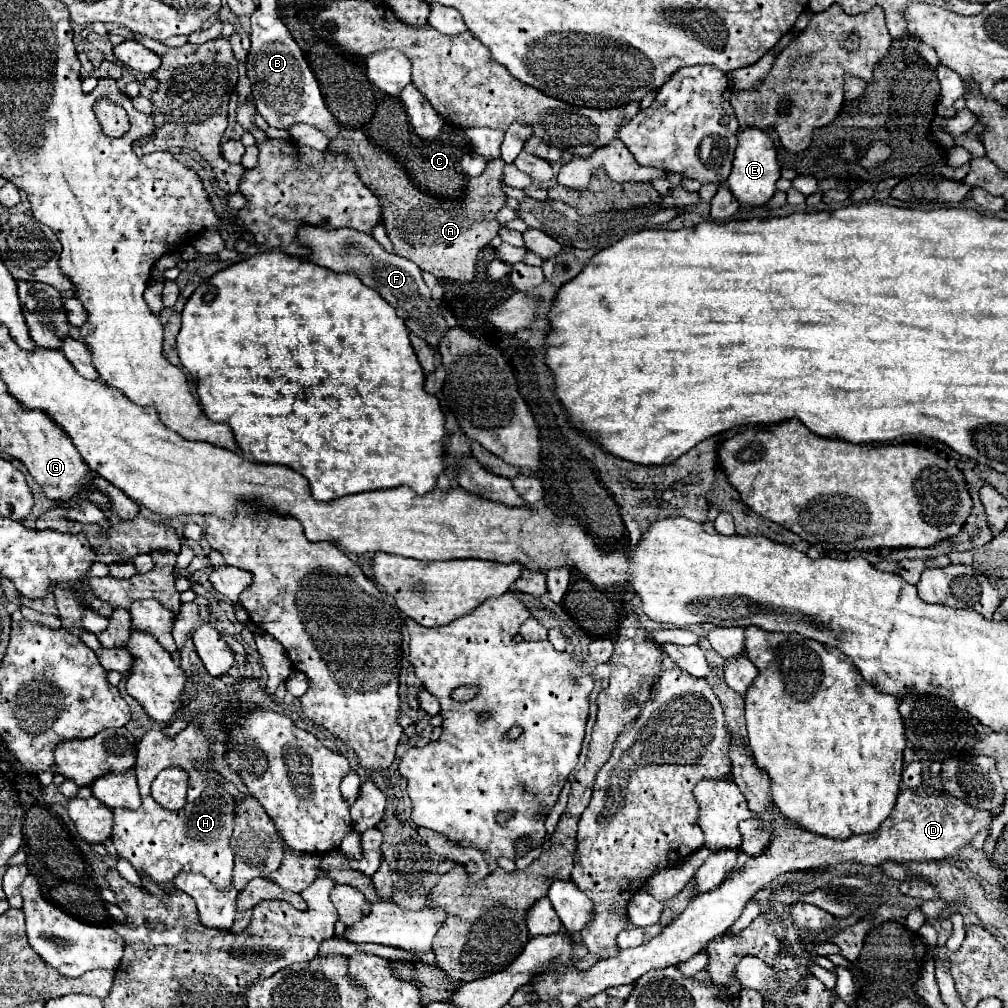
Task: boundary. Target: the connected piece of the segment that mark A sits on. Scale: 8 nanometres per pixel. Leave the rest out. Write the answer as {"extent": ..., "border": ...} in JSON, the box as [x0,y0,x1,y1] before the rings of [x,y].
{"extent":[328,129,506,281],"border":[[[340,129],[338,137],[328,145],[328,151],[338,151],[350,157],[364,185],[380,197],[382,223],[392,241],[394,253],[414,261],[422,271],[430,271],[436,279],[472,281],[478,251],[488,245],[500,231],[496,213],[506,205],[506,193],[500,187],[504,161],[490,161],[480,177],[466,183],[464,199],[448,201],[438,195],[422,193],[408,177],[404,165],[394,155],[374,147],[358,129]]]}

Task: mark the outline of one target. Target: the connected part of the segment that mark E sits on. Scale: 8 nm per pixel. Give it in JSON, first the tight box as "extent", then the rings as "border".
{"extent":[726,127,780,207],"border":[[[754,127],[740,129],[732,173],[726,179],[726,185],[732,191],[732,195],[736,197],[736,201],[740,205],[750,205],[750,207],[766,205],[772,199],[772,195],[776,193],[778,179],[780,179],[780,167],[776,161],[776,149],[774,149],[772,139],[764,131],[754,129]]]}

